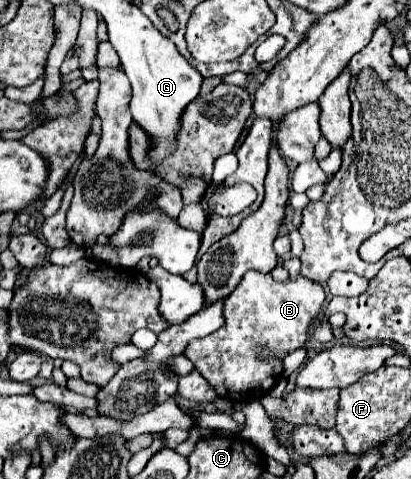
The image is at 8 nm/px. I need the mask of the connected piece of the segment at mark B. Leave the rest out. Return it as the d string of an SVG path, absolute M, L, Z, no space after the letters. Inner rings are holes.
M251 269L243 275L243 281L237 285L237 289L225 299L225 325L203 339L191 341L185 349L185 357L195 365L195 369L199 373L203 373L203 377L217 391L219 397L223 397L227 401L261 399L279 381L279 377L283 373L281 359L287 353L305 345L307 329L321 315L323 303L325 303L325 291L323 291L321 283L315 283L307 277L299 277L297 281L287 279L283 283L277 283L277 281L273 281L273 277L269 273L259 273L259 271ZM259 347L267 347L275 355L273 361L261 361Z

